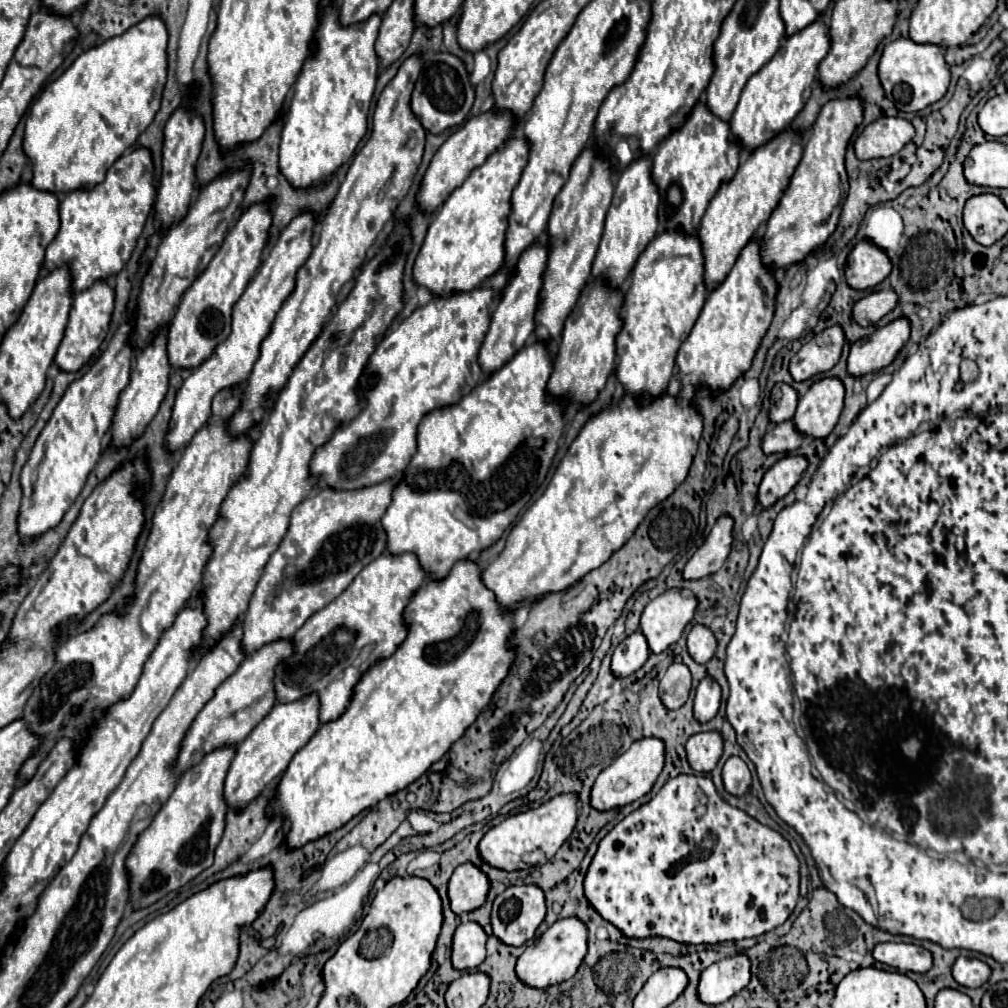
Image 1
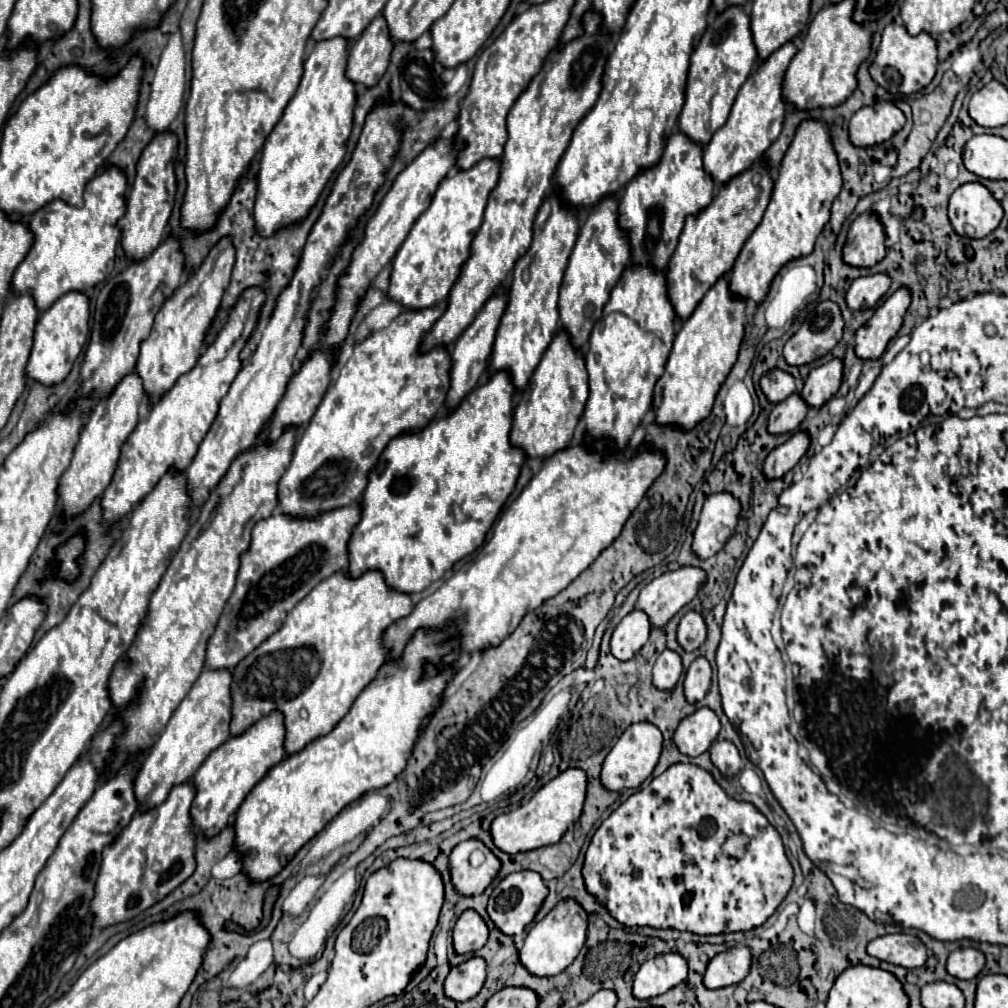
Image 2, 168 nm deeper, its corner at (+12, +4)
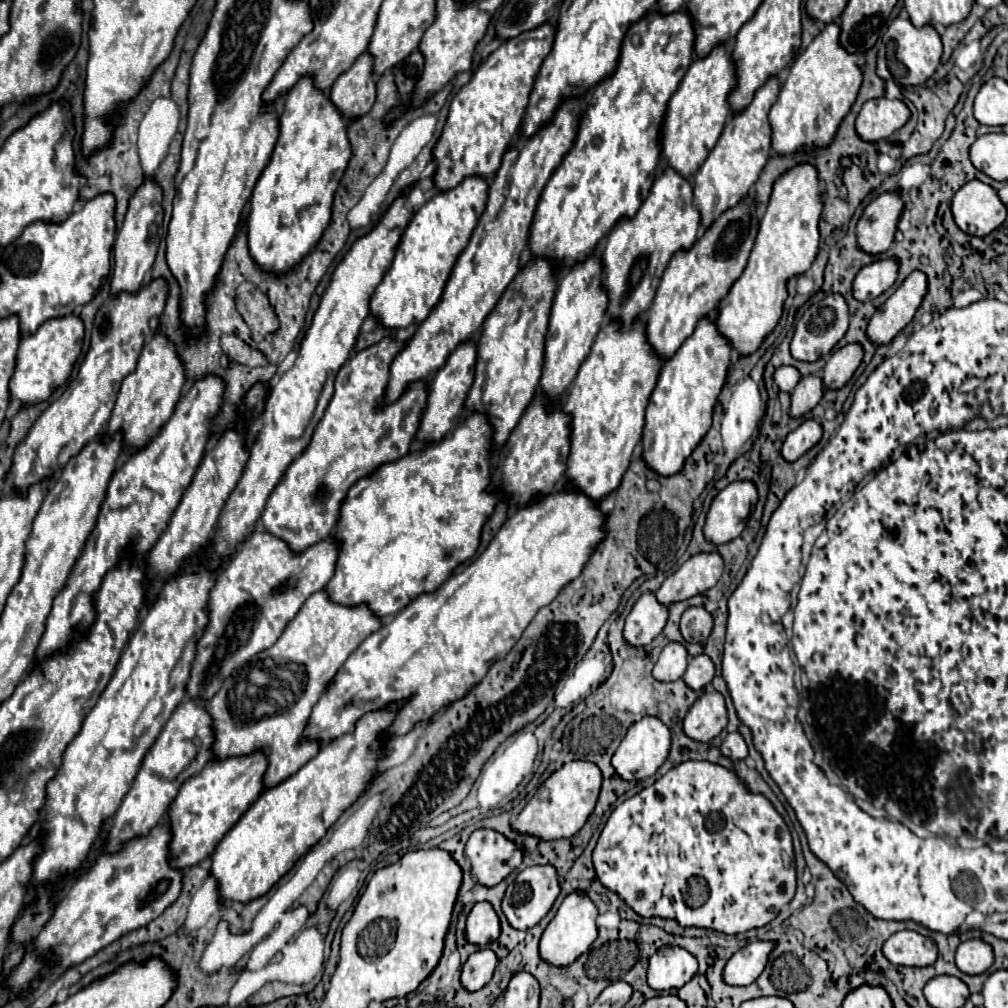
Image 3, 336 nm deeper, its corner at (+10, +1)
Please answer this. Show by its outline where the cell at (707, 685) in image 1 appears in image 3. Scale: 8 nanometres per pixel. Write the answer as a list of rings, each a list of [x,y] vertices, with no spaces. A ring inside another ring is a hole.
[[[700,654],[696,658],[690,658],[688,668],[682,676],[682,680],[696,692],[702,692],[706,684],[710,684],[714,678],[714,664],[706,654]]]

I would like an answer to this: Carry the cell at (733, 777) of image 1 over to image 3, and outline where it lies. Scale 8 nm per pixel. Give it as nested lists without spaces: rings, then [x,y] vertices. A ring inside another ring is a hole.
[[[734,732],[734,734],[726,736],[726,740],[720,746],[720,752],[722,752],[722,756],[730,758],[732,762],[738,762],[738,760],[744,760],[748,756],[748,746],[742,740],[742,736],[738,732]]]

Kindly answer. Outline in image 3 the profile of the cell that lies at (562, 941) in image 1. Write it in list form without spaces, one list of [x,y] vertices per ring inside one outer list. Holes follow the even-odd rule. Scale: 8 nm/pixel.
[[[576,892],[568,894],[540,938],[540,958],[556,968],[570,966],[596,940],[596,936],[598,936],[596,918],[598,918],[598,910],[586,894],[576,894]]]

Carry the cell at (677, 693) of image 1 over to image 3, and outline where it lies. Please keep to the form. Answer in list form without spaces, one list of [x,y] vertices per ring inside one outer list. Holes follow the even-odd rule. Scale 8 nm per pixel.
[[[672,642],[662,650],[658,662],[654,664],[652,676],[660,682],[674,682],[682,678],[682,674],[686,672],[686,666],[688,666],[686,648],[678,642]]]

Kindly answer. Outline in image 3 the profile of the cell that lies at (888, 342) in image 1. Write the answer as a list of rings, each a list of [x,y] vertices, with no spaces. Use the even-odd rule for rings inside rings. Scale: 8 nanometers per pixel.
[[[912,272],[902,286],[876,310],[868,322],[868,340],[876,346],[886,346],[894,336],[910,324],[922,298],[926,294],[926,276],[922,272]]]

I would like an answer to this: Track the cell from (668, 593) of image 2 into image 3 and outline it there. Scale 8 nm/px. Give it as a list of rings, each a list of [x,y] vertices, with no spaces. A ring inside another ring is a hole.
[[[696,554],[688,558],[680,570],[668,576],[662,586],[654,592],[656,600],[664,606],[688,600],[692,596],[704,594],[716,586],[722,576],[722,558],[718,554]]]

